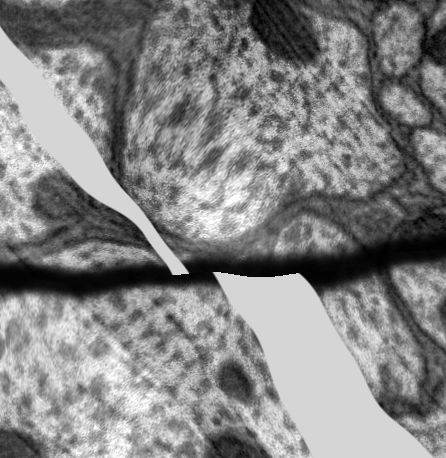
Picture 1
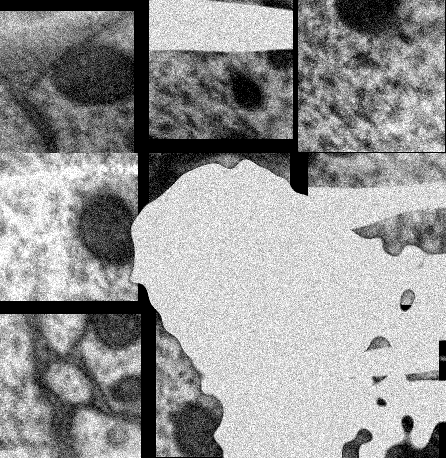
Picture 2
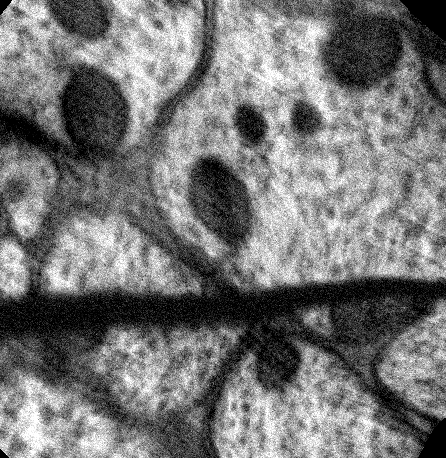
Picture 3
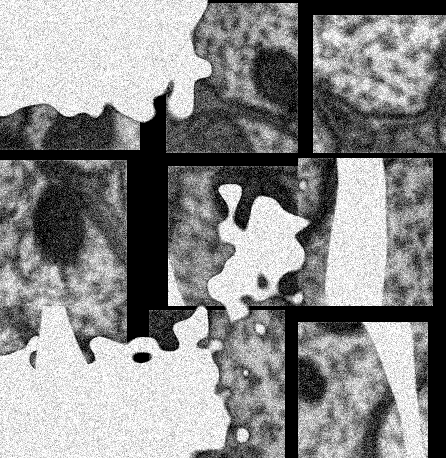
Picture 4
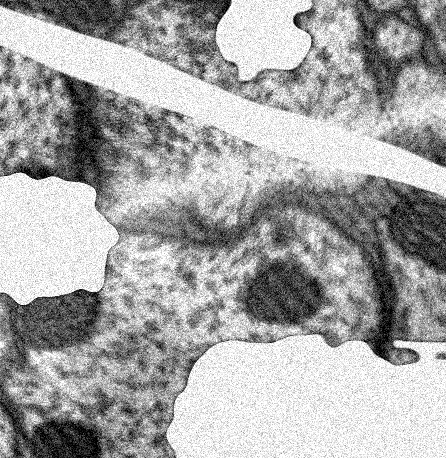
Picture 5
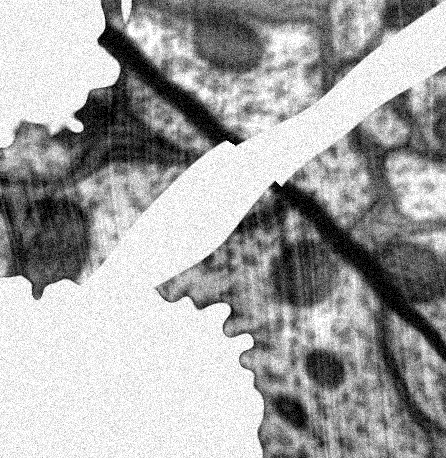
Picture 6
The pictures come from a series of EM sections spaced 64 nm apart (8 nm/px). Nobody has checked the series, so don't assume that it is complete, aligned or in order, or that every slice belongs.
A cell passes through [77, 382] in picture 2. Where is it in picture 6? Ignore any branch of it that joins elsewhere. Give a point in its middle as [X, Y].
[376, 120]

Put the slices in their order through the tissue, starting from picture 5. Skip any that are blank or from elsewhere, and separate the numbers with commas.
5, 6, 1, 3, 4, 2

